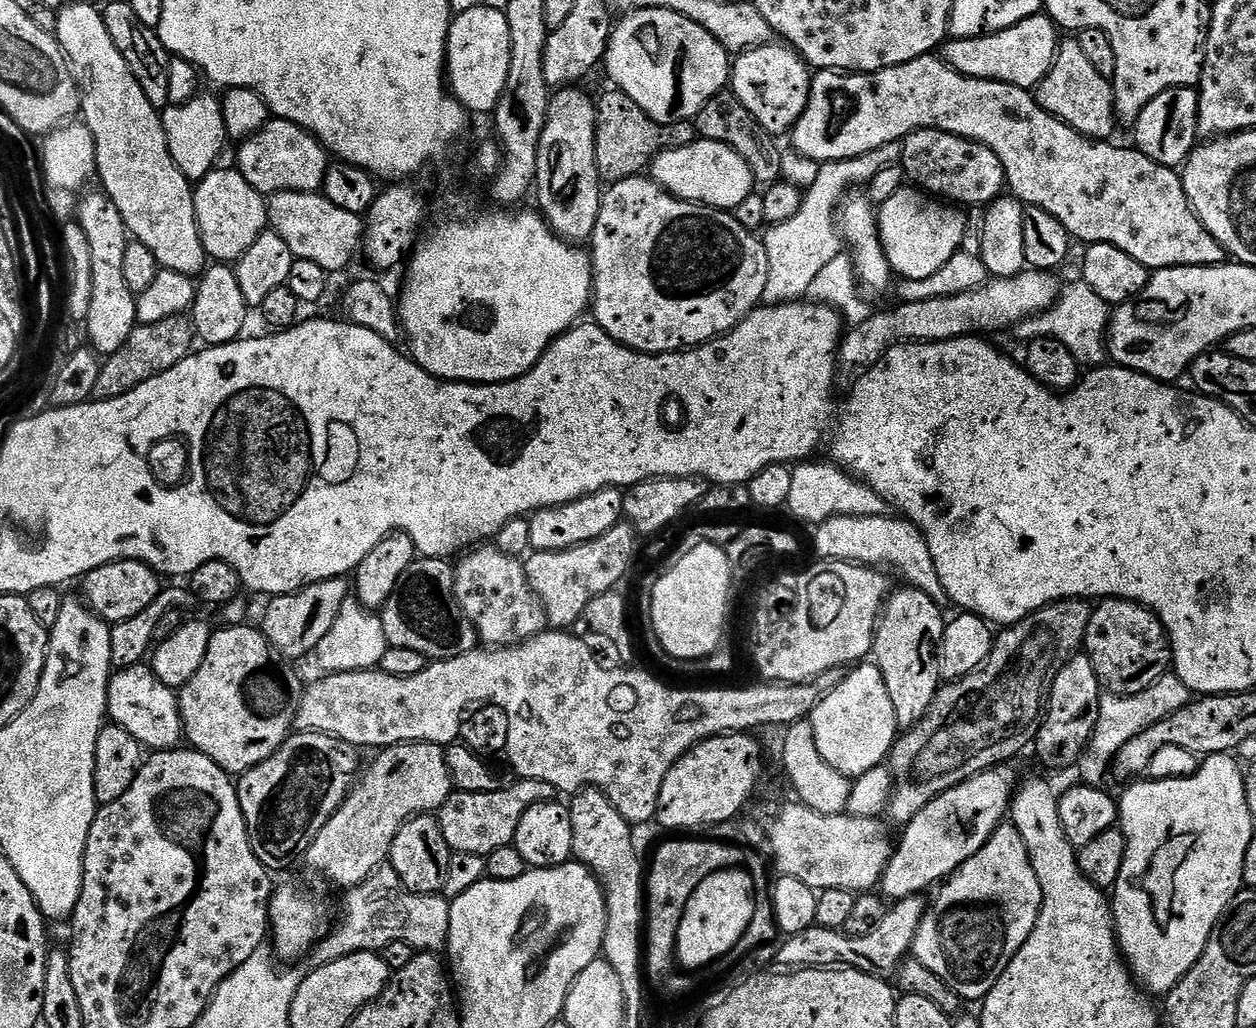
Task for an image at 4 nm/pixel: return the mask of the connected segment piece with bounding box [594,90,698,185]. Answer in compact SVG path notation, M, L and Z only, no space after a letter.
M611 90L604 92L595 101L596 105L596 145L594 158L598 158L598 174L601 181L609 185L617 184L631 176L641 175L651 165L652 159L665 148L681 148L690 146L697 140L695 123L683 120L673 124L659 124L654 122L624 92Z

